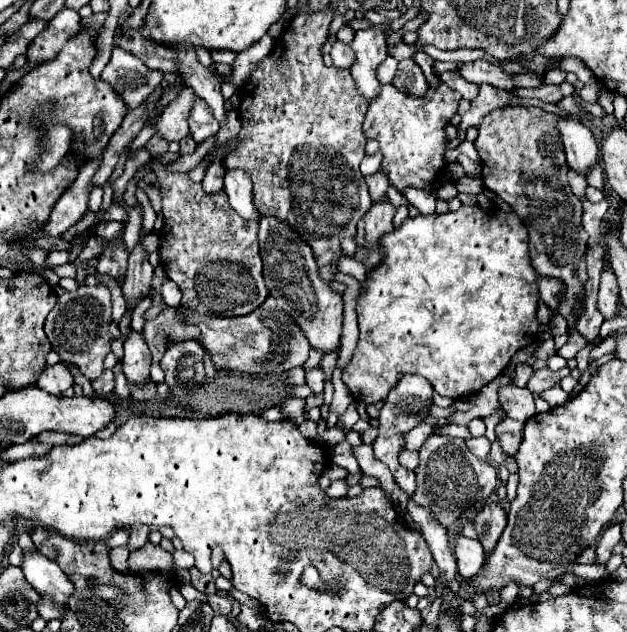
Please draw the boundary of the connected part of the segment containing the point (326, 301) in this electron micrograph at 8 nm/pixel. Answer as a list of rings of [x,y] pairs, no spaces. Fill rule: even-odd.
[[[261,217],[259,247],[263,259],[263,277],[269,293],[277,299],[279,309],[283,309],[299,325],[315,351],[321,351],[323,355],[339,351],[343,329],[343,299],[339,293],[331,291],[329,283],[319,279],[311,247],[287,223],[275,221],[275,217]]]

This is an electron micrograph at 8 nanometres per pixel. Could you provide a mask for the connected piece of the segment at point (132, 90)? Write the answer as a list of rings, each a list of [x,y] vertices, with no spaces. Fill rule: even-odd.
[[[115,47],[111,61],[101,73],[101,81],[115,89],[115,93],[125,101],[127,111],[133,111],[161,85],[163,71],[149,69],[139,57]]]

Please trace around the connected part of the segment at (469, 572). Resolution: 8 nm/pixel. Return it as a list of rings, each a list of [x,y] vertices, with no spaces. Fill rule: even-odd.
[[[459,535],[457,543],[455,543],[455,559],[457,559],[459,575],[463,579],[469,579],[469,577],[475,577],[479,573],[479,569],[483,567],[485,553],[483,553],[483,547],[479,541]]]

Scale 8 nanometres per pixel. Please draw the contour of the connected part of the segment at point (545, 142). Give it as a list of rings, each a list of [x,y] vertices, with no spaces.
[[[506,107],[501,109],[499,113],[490,113],[485,116],[483,123],[479,125],[479,135],[475,139],[475,147],[477,147],[479,159],[481,159],[483,185],[487,189],[491,189],[495,195],[499,195],[505,203],[509,203],[529,231],[529,251],[531,251],[531,263],[533,263],[535,271],[539,275],[557,277],[567,285],[567,301],[559,305],[559,313],[569,321],[569,327],[573,327],[575,325],[575,315],[573,315],[575,297],[583,289],[583,285],[575,277],[575,265],[579,263],[579,257],[583,257],[583,253],[587,251],[587,237],[589,235],[581,225],[583,205],[571,193],[571,187],[567,181],[569,165],[567,165],[565,149],[561,143],[561,133],[557,129],[559,121],[561,121],[561,115],[547,113],[538,107]]]

